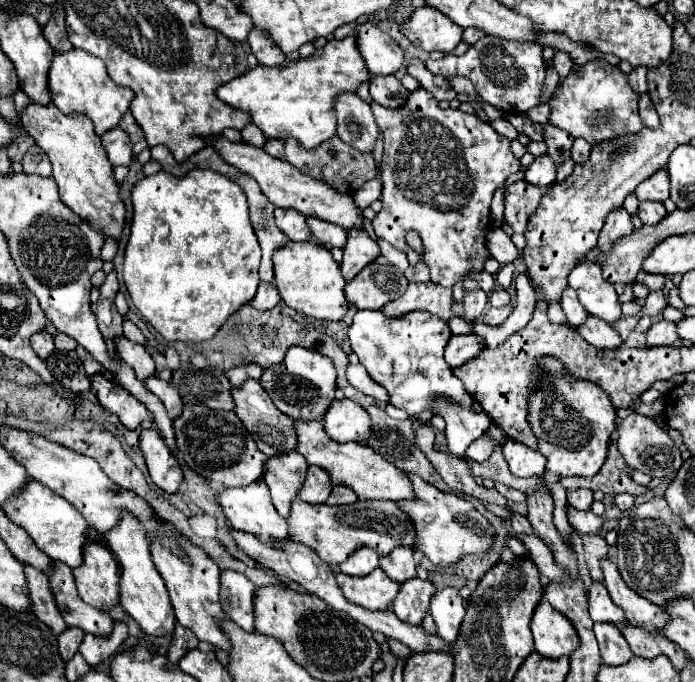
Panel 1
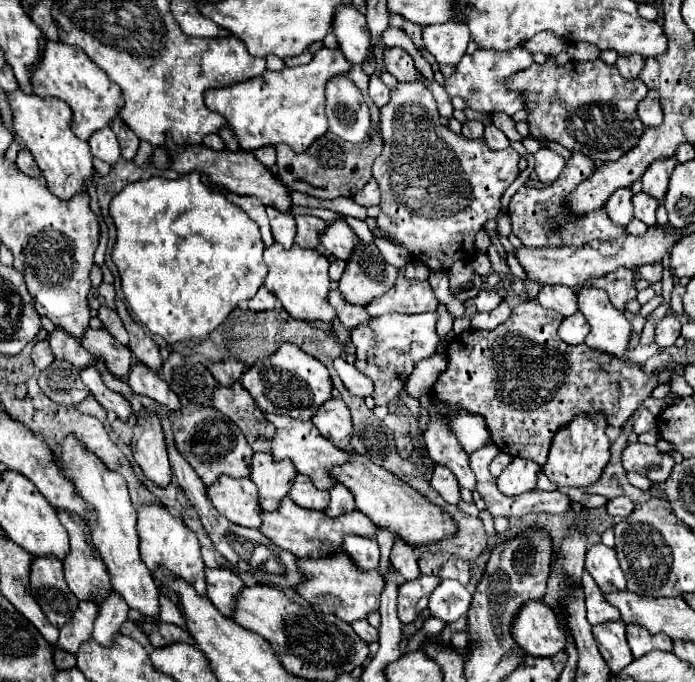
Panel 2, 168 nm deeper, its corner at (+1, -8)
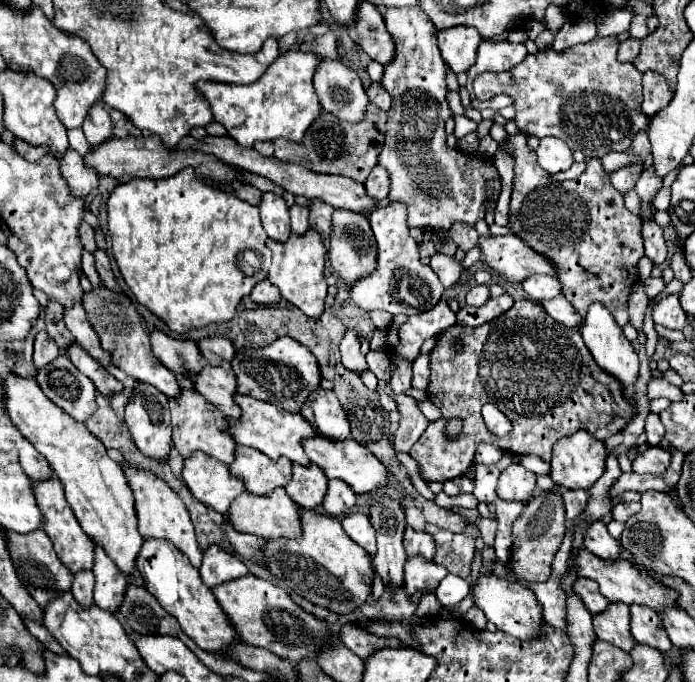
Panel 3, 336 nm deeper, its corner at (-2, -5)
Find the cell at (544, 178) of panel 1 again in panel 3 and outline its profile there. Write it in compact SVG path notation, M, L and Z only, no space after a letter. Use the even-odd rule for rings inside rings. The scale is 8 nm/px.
M544 137L536 149L538 153L538 163L550 173L562 173L568 171L572 161L572 151L568 149L568 145L556 137Z

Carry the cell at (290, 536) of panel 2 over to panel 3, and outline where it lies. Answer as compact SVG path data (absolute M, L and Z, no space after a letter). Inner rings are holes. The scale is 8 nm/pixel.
M284 487L274 489L268 497L256 497L248 491L244 491L240 497L236 497L236 501L232 501L232 509L228 509L228 513L224 515L224 519L234 525L234 529L240 529L244 533L250 535L258 535L258 537L300 537L300 517L298 517L298 505L290 501L288 493L284 491Z

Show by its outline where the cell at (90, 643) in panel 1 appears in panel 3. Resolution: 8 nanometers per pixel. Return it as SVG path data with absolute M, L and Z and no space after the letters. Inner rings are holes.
M94 545L92 571L96 575L94 603L108 611L116 611L124 599L128 577L124 573L120 573L116 563L108 557L108 553L104 553L104 549L100 549L100 545Z

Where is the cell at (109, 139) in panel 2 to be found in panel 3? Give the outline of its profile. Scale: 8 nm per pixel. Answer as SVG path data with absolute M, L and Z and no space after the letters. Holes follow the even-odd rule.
M104 103L92 105L92 109L88 111L88 117L82 123L82 131L90 145L98 145L112 137L112 123Z

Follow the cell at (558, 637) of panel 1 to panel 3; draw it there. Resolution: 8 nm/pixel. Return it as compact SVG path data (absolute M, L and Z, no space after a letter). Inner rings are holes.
M492 573L490 575L480 575L478 583L472 587L472 597L474 597L474 605L500 631L510 633L512 637L518 637L518 639L538 637L540 625L544 623L544 619L542 619L542 607L536 601L534 593L528 587L524 587L522 583L512 583L508 579L496 577Z

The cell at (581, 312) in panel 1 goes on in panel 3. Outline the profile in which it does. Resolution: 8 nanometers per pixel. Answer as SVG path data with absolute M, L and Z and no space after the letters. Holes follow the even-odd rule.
M532 275L526 277L522 283L524 293L534 299L534 301L542 301L542 299L552 299L556 295L560 295L560 283L556 277L548 277L548 275Z

